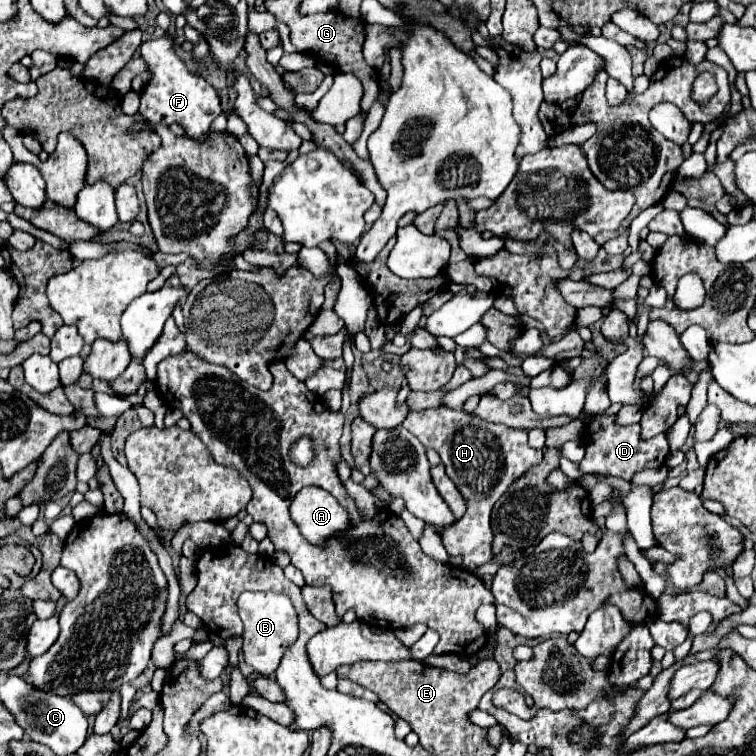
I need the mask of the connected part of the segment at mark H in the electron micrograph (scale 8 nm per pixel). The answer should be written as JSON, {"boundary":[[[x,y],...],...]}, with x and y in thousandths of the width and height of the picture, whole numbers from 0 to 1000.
{"boundary":[[[593,538],[545,544],[532,560],[563,594],[579,597],[585,612],[590,618],[590,628],[606,642],[611,657],[616,660],[619,676],[601,697],[585,702],[587,724],[595,734],[611,734],[611,750],[616,755],[627,755],[630,750],[651,742],[651,713],[653,705],[648,700],[648,679],[653,665],[669,652],[669,647],[701,618],[717,610],[717,597],[704,594],[698,589],[698,570],[675,567],[669,562],[656,562],[638,557],[627,549],[601,544]]]}

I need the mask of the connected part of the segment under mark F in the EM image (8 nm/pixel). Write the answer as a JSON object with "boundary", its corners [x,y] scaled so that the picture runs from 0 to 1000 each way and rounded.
{"boundary":[[[212,17],[206,25],[206,34],[220,41],[212,52],[198,52],[185,60],[185,73],[196,86],[198,104],[185,120],[185,152],[198,163],[238,163],[249,181],[265,181],[270,179],[280,160],[294,149],[291,128],[286,118],[272,110],[265,99],[257,99],[249,94],[243,81],[235,75],[230,65],[230,52],[222,46],[225,25],[220,17]]]}

